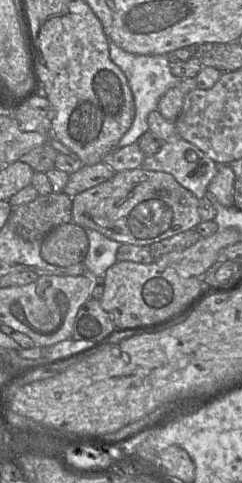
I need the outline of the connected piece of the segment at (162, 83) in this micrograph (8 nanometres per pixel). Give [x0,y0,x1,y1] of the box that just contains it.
[109,42,182,148]

